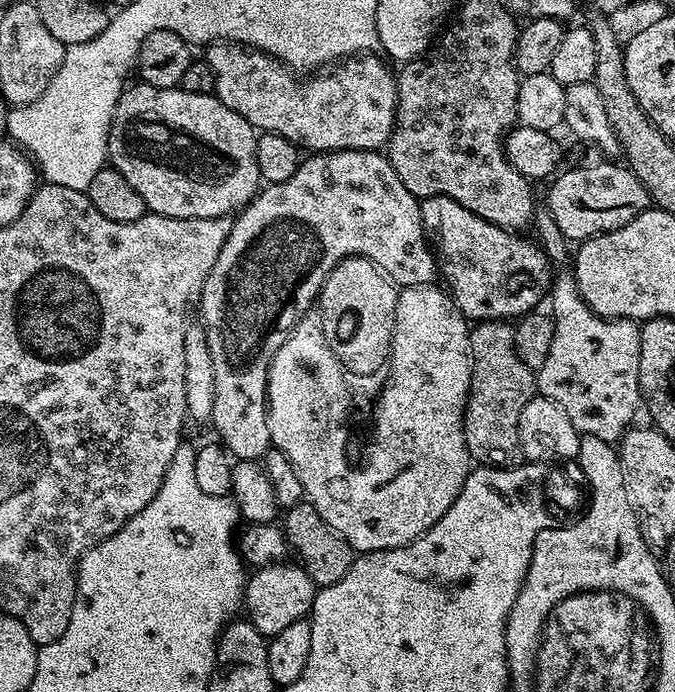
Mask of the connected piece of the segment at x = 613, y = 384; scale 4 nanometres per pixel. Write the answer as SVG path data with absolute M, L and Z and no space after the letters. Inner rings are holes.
M557 275L550 285L550 297L552 296L552 308L550 307L550 315L554 322L554 342L550 342L550 354L546 354L546 362L542 362L542 366L536 372L536 386L539 395L545 396L549 400L558 403L566 412L568 418L577 428L581 436L593 436L594 438L602 438L609 442L619 441L620 437L628 430L633 423L632 420L636 416L636 411L641 411L642 397L640 395L640 379L638 378L638 362L642 354L642 342L640 341L640 324L635 320L607 320L604 316L594 314L591 306L580 297L580 291L576 288L575 275L568 276Z

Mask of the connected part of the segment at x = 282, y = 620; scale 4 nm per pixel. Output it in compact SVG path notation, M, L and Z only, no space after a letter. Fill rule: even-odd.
M279 562L257 567L247 577L244 586L243 611L246 618L266 638L286 630L294 622L305 619L311 613L312 603L318 591L316 584L309 578L299 563Z

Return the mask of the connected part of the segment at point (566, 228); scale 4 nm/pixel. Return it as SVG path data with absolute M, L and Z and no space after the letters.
M620 162L604 163L608 164L592 164L589 168L561 171L547 185L548 212L552 215L557 230L568 240L583 242L591 236L601 236L610 230L618 230L626 226L626 222L638 218L638 214L642 214L650 206L646 186L629 167Z

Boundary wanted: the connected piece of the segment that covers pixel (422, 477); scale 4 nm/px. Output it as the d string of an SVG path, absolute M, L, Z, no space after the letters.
M423 284L417 288L400 288L397 298L396 313L393 320L391 352L387 361L388 381L383 385L386 394L378 394L378 399L383 404L398 404L398 414L410 412L408 428L412 434L408 434L408 446L420 446L412 448L408 452L408 462L412 468L408 468L402 478L396 478L396 484L390 484L382 492L370 494L370 502L378 502L386 498L388 504L370 504L362 502L362 498L356 498L354 502L346 502L344 498L338 498L336 492L322 492L322 484L318 480L318 472L314 470L312 462L312 444L314 436L310 436L316 414L332 414L330 406L338 402L349 401L350 384L344 381L345 369L341 361L337 359L333 345L328 345L329 333L326 331L324 317L319 311L307 312L294 326L294 330L282 342L280 349L272 355L272 361L268 363L268 425L270 426L270 438L272 447L282 450L286 458L294 466L294 474L298 474L298 482L302 482L307 503L322 514L322 518L339 534L346 543L357 553L381 552L387 548L401 548L403 544L409 544L411 540L417 540L458 498L462 486L466 482L470 471L470 457L466 438L464 437L464 411L468 405L468 391L470 390L470 378L472 377L472 359L468 353L469 321L458 310L456 301L443 287L436 288L432 284Z

